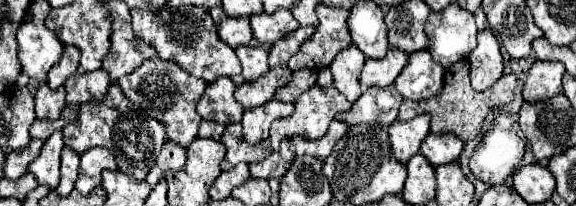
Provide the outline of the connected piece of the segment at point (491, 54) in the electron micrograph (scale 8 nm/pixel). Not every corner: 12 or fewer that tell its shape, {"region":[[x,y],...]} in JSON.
{"region":[[490,30],[478,32],[468,56],[472,88],[498,82],[504,64]]}

